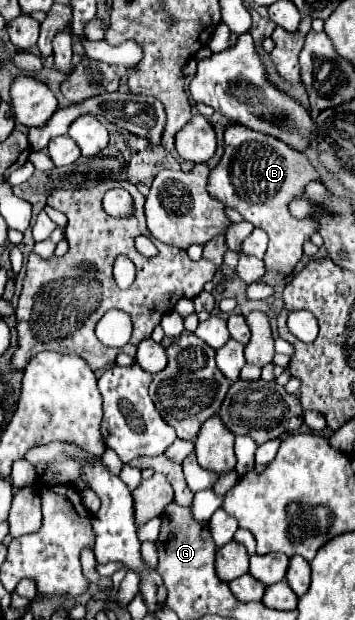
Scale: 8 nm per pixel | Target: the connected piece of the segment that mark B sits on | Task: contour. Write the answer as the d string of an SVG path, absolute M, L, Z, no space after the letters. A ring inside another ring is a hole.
M226 124L224 128L224 154L216 168L210 170L208 194L218 198L224 206L230 206L242 214L244 220L252 222L256 228L262 228L270 242L264 254L266 270L292 272L302 258L302 244L318 232L318 220L308 216L304 220L294 218L288 210L288 204L294 198L304 196L304 186L308 182L320 180L316 168L308 158L284 142L254 132L240 124Z

